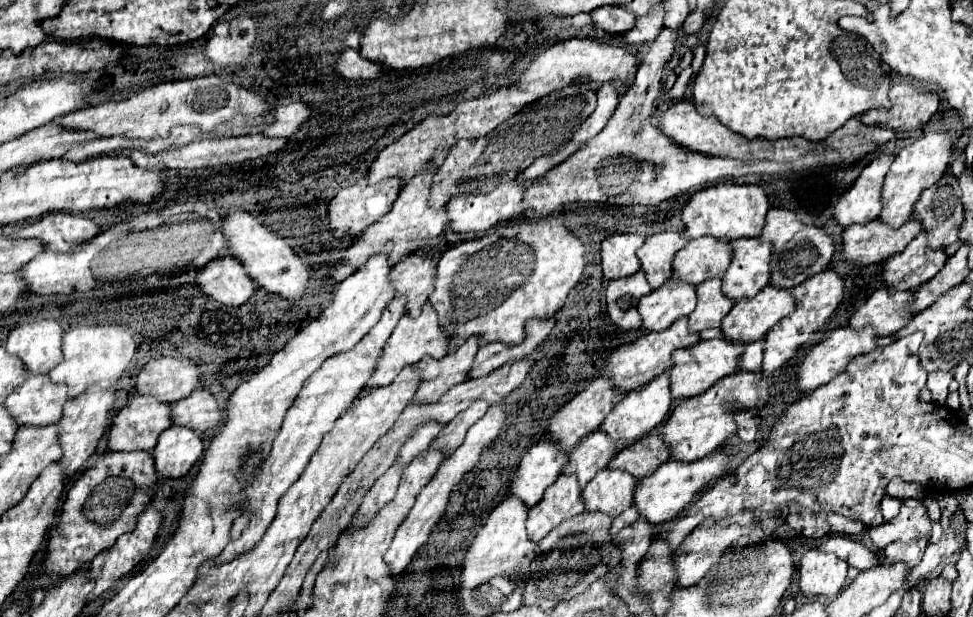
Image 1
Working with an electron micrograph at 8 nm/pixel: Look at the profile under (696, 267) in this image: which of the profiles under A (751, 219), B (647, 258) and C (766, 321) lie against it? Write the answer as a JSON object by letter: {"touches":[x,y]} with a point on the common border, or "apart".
{"A":{"touches":[712,235]},"B":{"touches":[674,257]},"C":"apart"}

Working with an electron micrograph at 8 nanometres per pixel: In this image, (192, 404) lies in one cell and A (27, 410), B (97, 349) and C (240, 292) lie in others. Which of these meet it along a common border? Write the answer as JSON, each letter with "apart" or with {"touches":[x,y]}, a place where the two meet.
{"A":"apart","B":"apart","C":"apart"}

